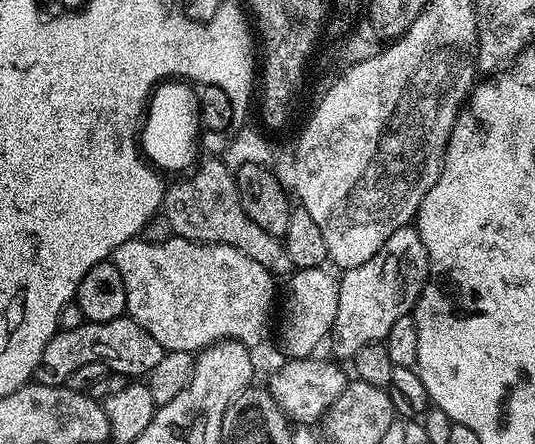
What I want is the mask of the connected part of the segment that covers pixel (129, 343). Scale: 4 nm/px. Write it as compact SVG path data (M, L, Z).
M125 315L106 323L89 321L74 331L60 329L45 347L42 365L54 376L64 379L71 379L78 367L86 367L90 363L102 363L109 366L113 374L129 379L144 379L151 375L158 363L162 363L165 352L150 331L138 327L136 321Z

